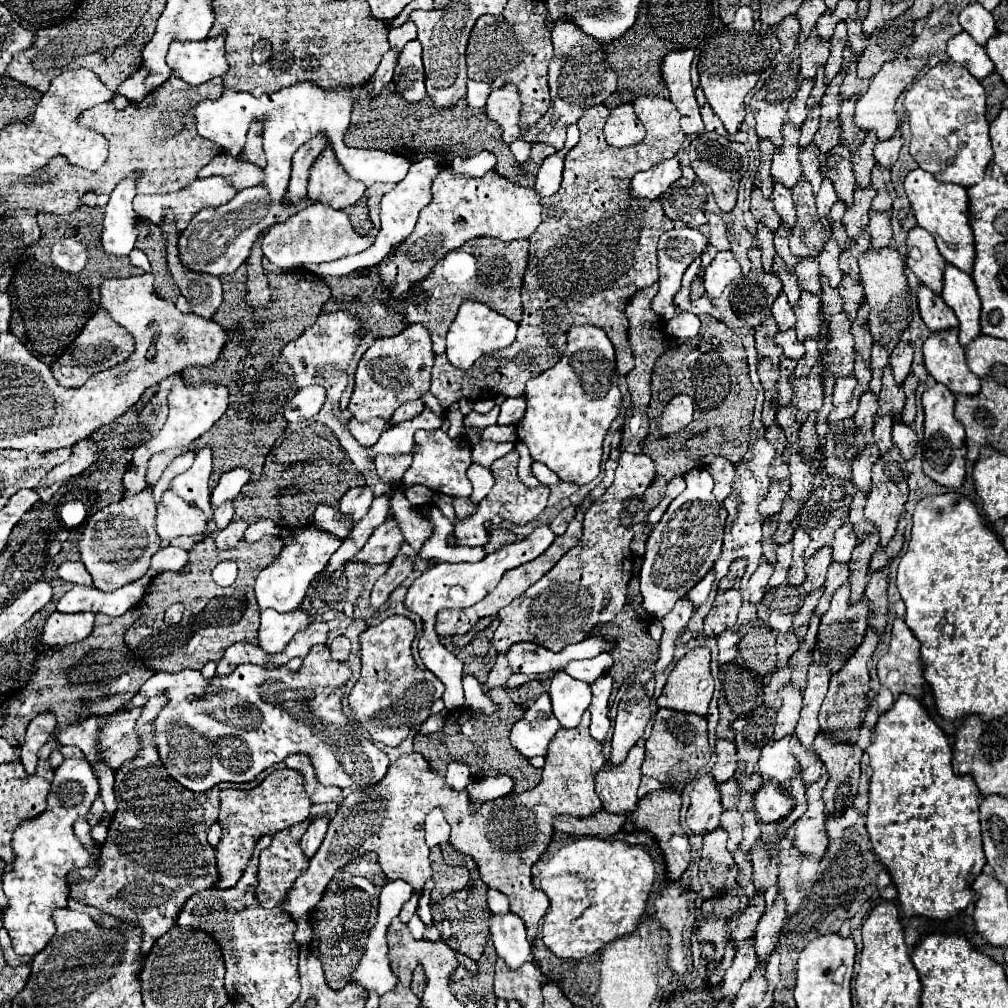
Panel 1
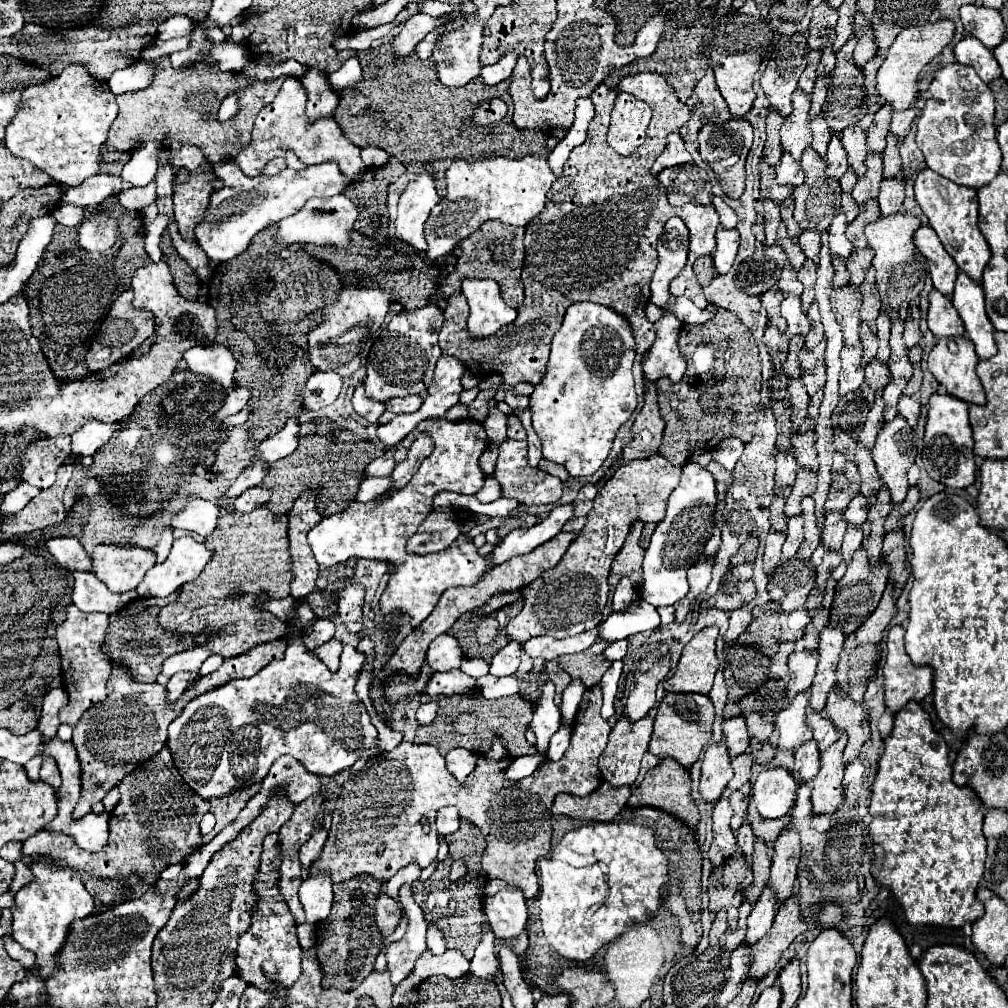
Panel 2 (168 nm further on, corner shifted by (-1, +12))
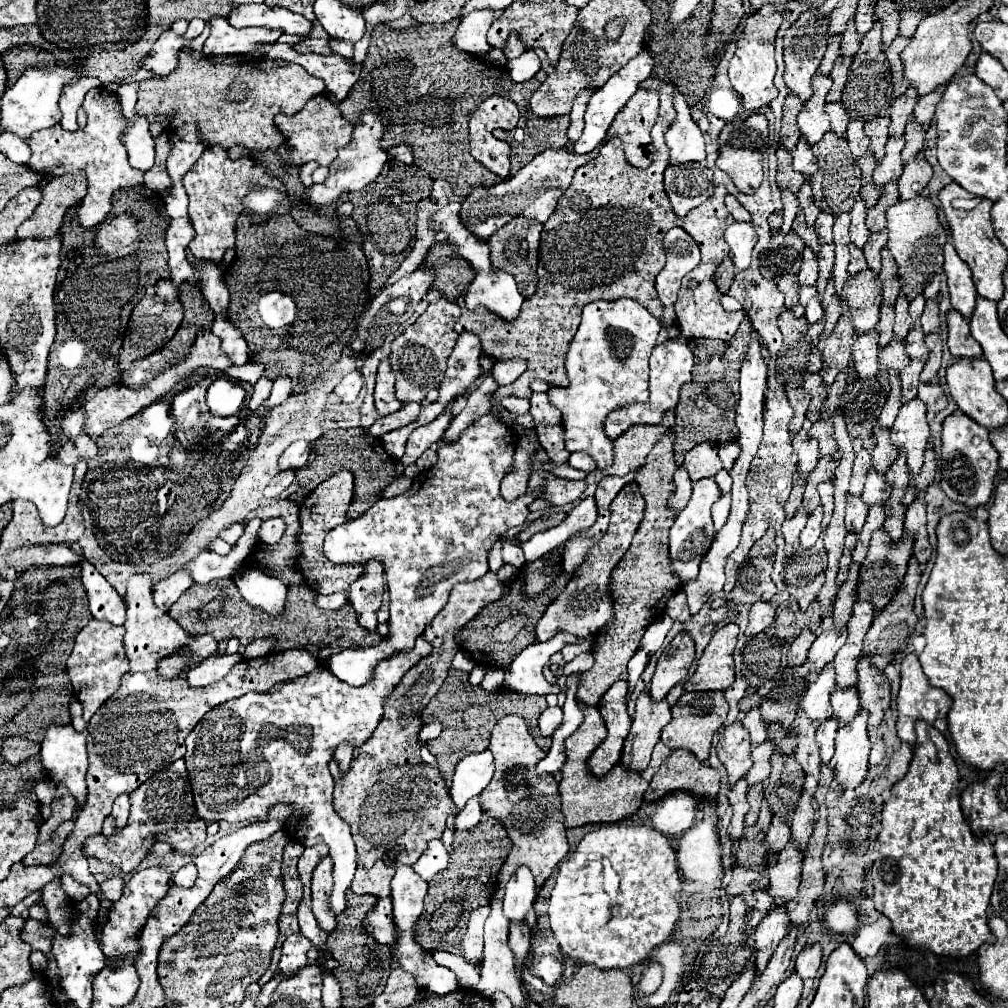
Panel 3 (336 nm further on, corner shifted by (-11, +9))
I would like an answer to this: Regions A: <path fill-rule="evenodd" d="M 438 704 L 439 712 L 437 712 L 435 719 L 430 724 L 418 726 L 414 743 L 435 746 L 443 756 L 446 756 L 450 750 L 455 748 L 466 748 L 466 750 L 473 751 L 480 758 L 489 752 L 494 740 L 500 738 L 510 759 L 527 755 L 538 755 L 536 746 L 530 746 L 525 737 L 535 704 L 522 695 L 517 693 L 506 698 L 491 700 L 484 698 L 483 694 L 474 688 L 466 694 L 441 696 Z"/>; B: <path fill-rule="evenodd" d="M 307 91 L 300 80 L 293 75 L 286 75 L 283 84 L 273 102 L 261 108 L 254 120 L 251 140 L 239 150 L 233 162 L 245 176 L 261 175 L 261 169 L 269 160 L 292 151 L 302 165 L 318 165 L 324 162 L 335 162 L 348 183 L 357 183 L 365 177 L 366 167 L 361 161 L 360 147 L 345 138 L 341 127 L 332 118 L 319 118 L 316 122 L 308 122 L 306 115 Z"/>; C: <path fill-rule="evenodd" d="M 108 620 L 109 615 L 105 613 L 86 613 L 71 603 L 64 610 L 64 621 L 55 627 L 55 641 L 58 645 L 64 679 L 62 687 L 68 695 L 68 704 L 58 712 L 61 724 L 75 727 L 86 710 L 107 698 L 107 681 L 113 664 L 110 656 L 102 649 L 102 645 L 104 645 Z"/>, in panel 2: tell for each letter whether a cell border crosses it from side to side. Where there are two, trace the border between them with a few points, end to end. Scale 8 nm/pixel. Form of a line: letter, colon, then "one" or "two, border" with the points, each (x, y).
A: one
B: one
C: one

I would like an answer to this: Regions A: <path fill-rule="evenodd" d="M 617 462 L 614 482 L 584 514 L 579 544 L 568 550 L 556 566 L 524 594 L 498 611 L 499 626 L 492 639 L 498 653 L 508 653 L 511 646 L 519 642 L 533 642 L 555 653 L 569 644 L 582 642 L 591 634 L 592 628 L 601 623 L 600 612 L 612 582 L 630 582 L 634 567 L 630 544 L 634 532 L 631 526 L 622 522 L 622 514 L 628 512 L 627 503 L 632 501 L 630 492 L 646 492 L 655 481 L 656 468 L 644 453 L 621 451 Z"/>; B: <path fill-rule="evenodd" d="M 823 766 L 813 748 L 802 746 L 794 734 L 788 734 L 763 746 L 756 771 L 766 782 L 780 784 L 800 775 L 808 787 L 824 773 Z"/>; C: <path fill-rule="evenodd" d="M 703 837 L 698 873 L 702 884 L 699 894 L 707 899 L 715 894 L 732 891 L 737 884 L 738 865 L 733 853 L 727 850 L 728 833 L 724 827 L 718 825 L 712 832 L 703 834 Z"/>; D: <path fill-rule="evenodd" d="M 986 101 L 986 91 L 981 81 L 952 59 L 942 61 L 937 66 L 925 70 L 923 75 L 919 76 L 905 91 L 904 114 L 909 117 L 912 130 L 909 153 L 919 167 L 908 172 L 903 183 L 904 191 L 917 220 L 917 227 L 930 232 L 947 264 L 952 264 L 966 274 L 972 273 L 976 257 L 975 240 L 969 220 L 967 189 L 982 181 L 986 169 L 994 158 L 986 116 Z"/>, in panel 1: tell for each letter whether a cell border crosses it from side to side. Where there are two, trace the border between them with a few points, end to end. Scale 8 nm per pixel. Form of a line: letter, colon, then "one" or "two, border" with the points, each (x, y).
A: one
B: two, border (794, 738), (790, 743), (790, 749), (799, 764), (799, 774)
C: one
D: two, border (919, 168), (927, 171), (937, 181), (956, 183), (966, 189)

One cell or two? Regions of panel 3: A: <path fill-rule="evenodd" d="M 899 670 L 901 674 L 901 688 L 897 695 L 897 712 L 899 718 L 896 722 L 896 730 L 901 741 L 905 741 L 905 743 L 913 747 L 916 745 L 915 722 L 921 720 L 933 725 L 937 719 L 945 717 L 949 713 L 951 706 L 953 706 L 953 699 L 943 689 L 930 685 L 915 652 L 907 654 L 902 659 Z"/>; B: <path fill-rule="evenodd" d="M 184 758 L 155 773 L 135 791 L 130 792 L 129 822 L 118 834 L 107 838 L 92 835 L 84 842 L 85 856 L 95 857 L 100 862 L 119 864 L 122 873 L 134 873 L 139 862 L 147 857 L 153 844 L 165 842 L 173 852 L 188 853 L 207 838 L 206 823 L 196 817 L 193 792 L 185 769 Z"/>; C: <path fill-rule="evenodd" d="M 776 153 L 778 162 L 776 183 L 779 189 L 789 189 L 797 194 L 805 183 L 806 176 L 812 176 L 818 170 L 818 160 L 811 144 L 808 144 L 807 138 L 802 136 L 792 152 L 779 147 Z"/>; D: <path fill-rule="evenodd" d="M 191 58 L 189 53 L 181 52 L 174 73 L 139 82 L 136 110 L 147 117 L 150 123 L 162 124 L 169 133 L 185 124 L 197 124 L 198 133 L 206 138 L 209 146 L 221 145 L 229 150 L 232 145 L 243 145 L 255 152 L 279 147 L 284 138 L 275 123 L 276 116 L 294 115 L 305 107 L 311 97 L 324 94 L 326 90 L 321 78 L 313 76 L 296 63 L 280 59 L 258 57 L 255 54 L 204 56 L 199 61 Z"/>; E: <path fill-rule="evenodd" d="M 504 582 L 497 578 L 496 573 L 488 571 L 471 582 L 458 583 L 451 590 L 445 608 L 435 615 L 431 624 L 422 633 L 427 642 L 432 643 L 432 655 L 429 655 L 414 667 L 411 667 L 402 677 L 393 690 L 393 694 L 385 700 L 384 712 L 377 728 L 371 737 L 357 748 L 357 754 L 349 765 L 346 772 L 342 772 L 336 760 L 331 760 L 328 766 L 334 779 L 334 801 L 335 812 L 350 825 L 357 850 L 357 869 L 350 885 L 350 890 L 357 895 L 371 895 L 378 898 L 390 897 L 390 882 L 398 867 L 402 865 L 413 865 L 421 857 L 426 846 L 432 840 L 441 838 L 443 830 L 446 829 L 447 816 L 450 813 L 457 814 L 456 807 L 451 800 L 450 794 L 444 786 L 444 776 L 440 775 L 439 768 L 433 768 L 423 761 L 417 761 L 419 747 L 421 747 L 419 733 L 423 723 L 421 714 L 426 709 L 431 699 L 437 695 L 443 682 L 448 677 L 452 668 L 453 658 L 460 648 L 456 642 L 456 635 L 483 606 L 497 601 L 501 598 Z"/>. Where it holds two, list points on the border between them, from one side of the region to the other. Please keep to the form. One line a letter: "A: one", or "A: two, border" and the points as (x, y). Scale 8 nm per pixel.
A: one
B: one
C: two, border (792, 152), (792, 167), (805, 176)
D: one
E: one

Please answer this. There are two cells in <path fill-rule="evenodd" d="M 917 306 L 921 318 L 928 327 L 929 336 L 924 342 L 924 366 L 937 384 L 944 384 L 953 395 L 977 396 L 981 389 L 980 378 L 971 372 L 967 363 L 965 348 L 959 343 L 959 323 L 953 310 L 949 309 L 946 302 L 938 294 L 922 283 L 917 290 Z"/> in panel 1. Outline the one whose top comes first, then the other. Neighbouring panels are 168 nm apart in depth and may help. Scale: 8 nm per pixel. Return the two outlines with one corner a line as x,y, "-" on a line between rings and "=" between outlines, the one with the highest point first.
922,283
917,290
917,306
921,318
928,327
929,333
943,333
943,330
959,329
958,318
953,310
938,294
=
959,329
929,333
922,351
924,366
937,384
944,384
953,395
979,394
980,378
968,366
965,348
959,343

